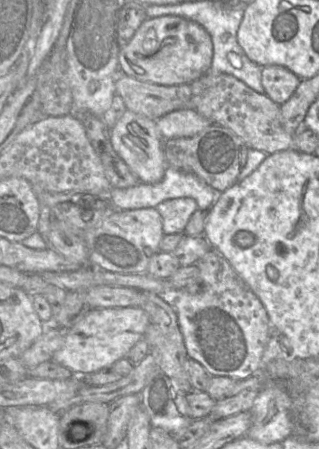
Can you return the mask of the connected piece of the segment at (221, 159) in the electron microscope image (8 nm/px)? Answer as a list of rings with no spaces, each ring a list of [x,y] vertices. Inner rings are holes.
[[[212,123],[192,137],[171,138],[164,141],[167,165],[179,171],[191,173],[205,181],[218,193],[238,181],[246,164],[249,148],[230,129]]]

